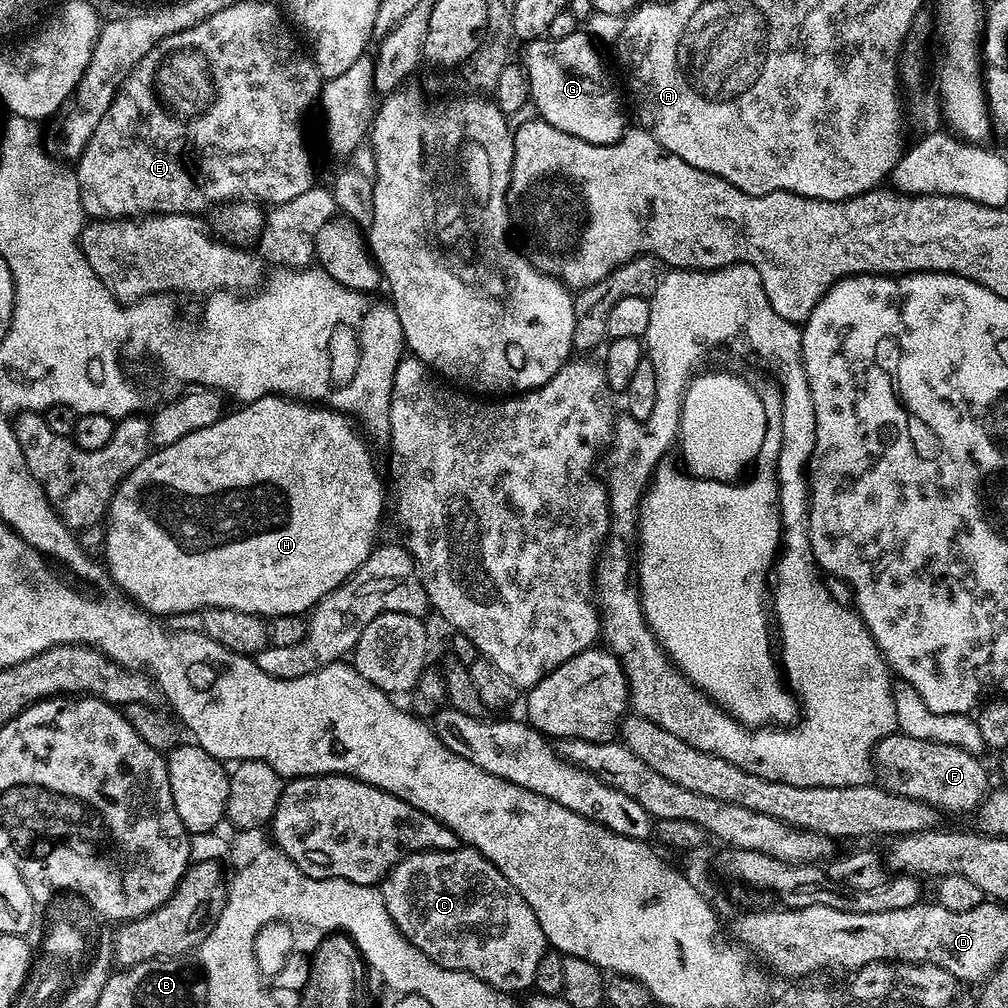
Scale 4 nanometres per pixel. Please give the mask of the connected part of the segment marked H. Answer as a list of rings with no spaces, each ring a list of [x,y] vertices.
[[[275,394],[263,396],[252,404],[237,409],[237,412],[229,411],[218,422],[202,430],[186,434],[186,438],[170,446],[149,451],[147,458],[116,487],[116,492],[108,503],[104,524],[103,563],[120,591],[133,604],[152,613],[153,617],[167,618],[179,612],[200,612],[212,607],[233,608],[235,611],[250,612],[263,618],[304,614],[315,608],[348,577],[353,576],[362,562],[366,562],[372,549],[377,547],[376,531],[384,516],[384,488],[380,485],[380,476],[376,473],[376,464],[368,449],[369,441],[345,413],[338,412],[335,408],[313,406],[308,402]]]

